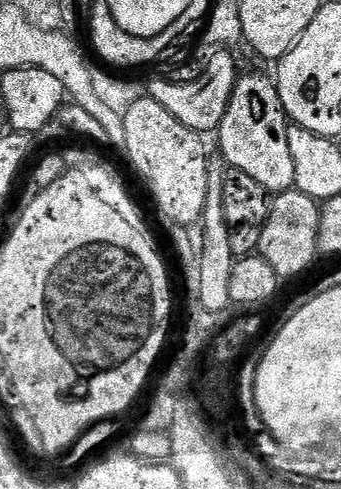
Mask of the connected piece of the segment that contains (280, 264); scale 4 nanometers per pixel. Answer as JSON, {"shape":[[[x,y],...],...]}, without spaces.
{"shape":[[[298,191],[281,192],[272,201],[272,209],[262,230],[258,254],[281,278],[300,276],[318,257],[320,204]]]}

